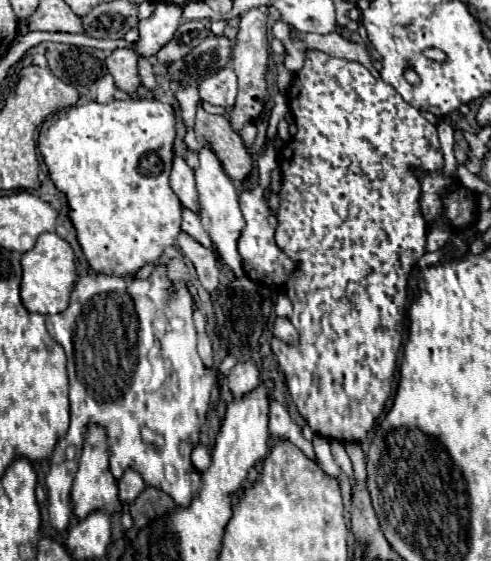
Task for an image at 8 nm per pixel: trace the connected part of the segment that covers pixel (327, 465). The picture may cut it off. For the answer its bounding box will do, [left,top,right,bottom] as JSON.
[312,434,340,478]

